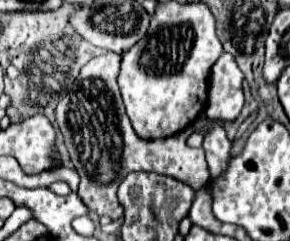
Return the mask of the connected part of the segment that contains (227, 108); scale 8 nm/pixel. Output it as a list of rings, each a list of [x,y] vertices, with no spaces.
[[[221,54],[211,68],[211,90],[205,114],[209,118],[235,120],[243,108],[243,74],[229,54]]]

